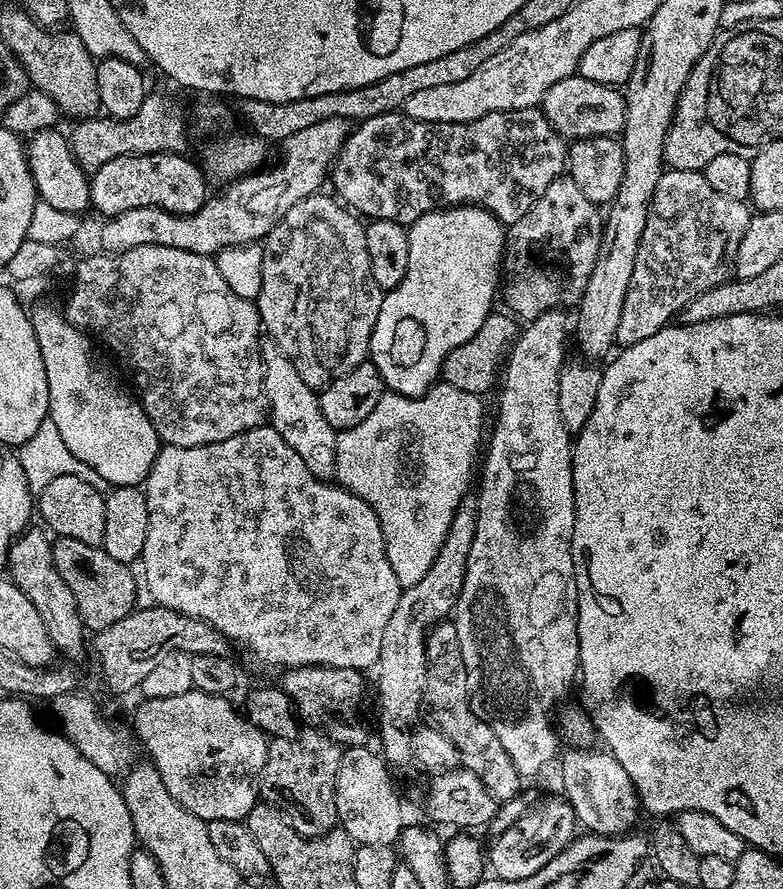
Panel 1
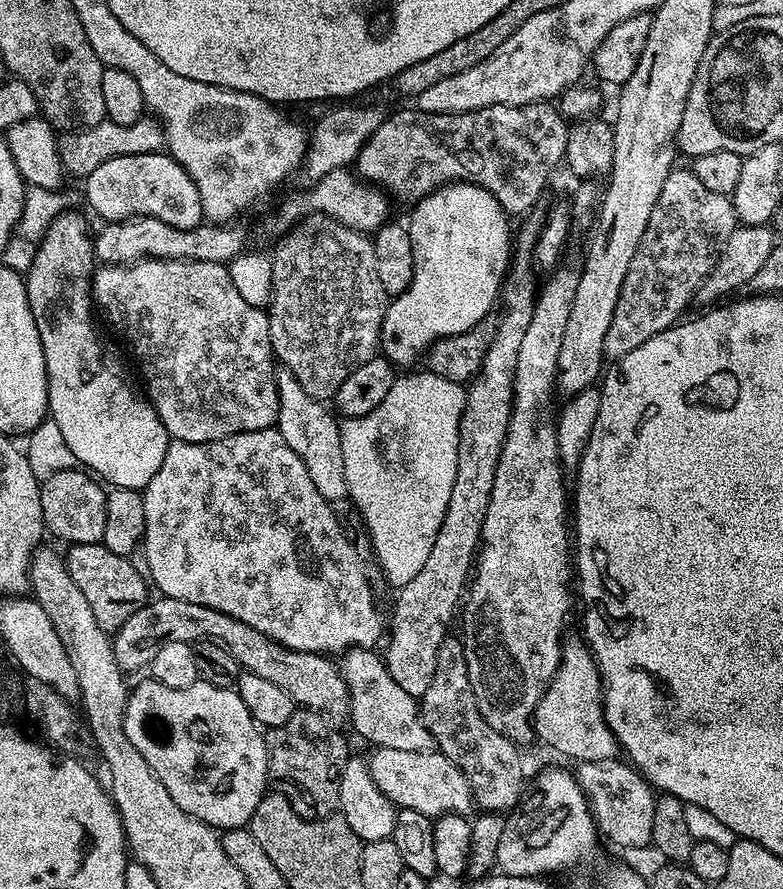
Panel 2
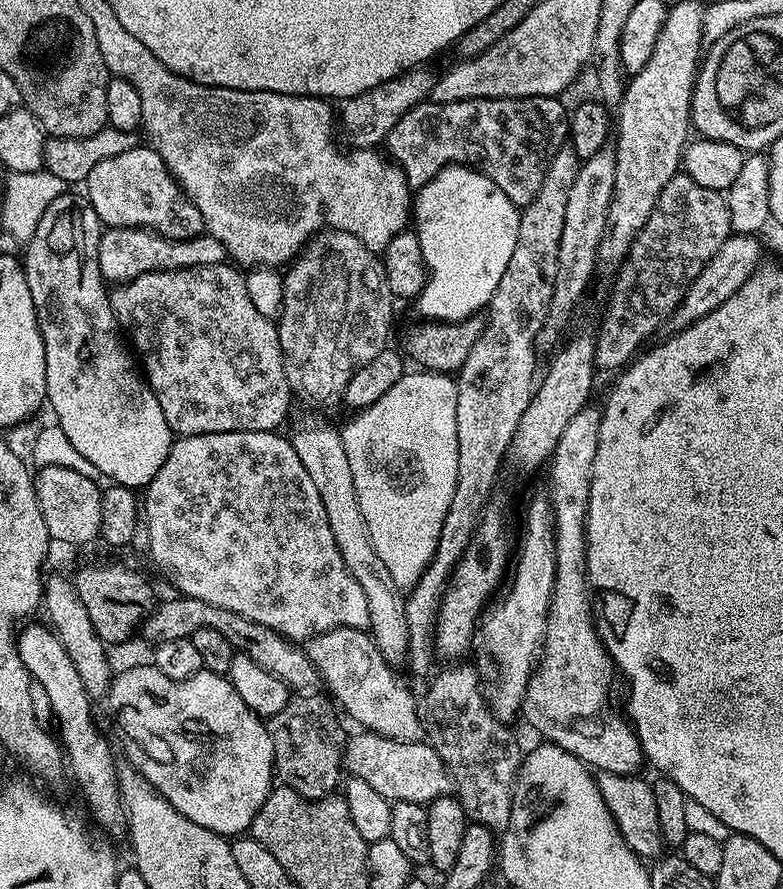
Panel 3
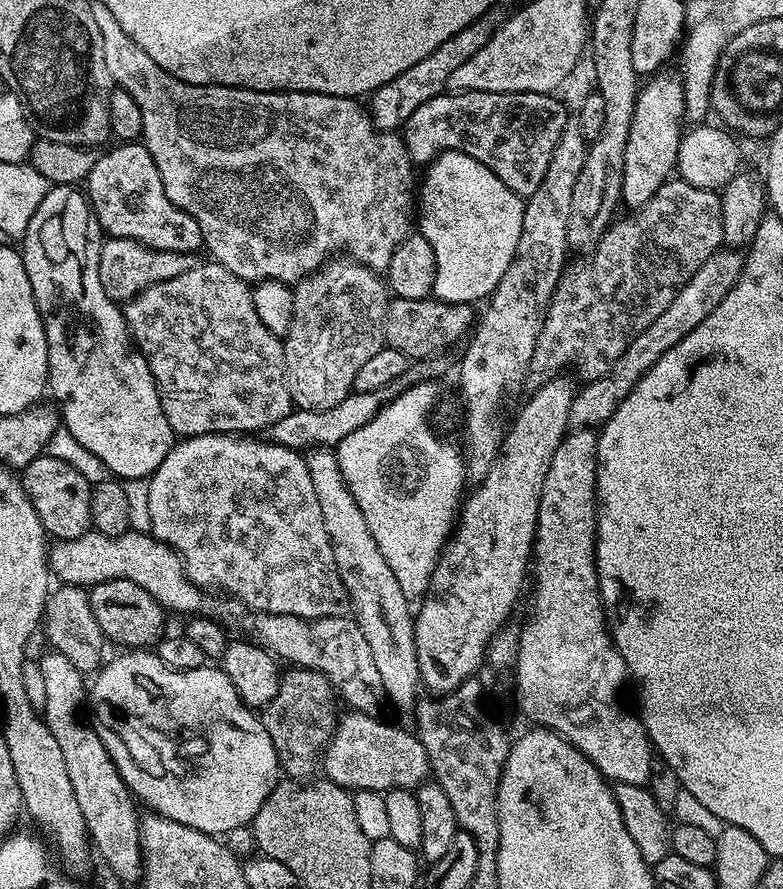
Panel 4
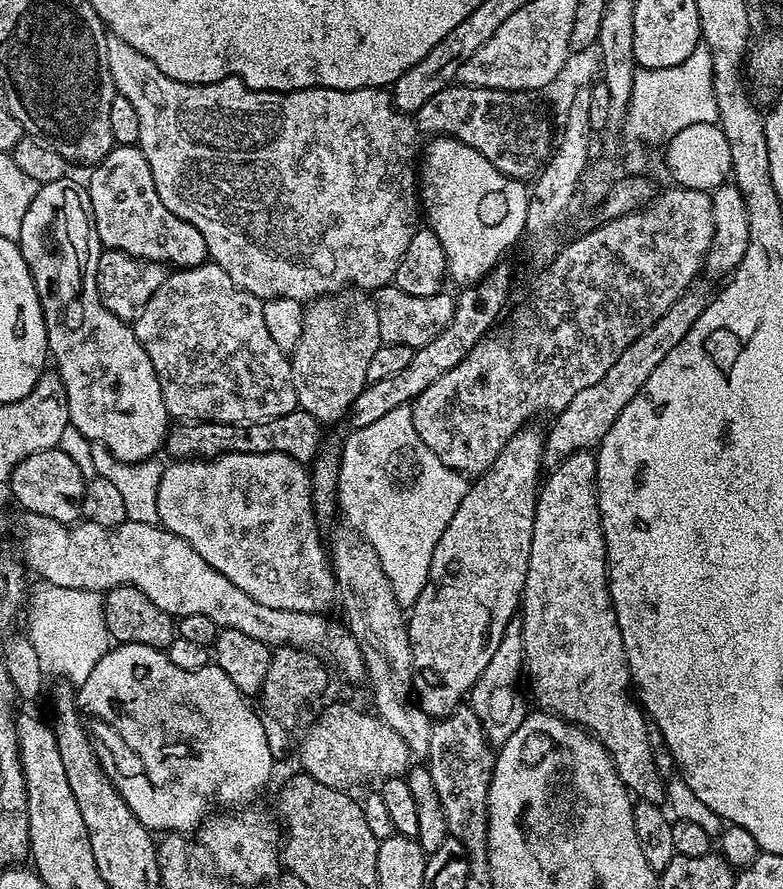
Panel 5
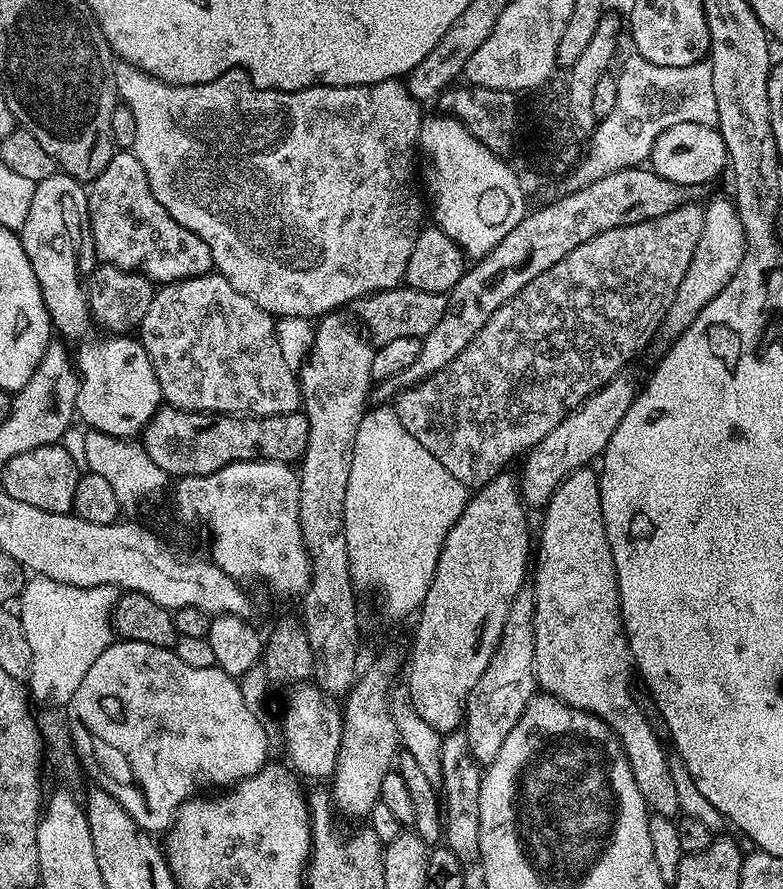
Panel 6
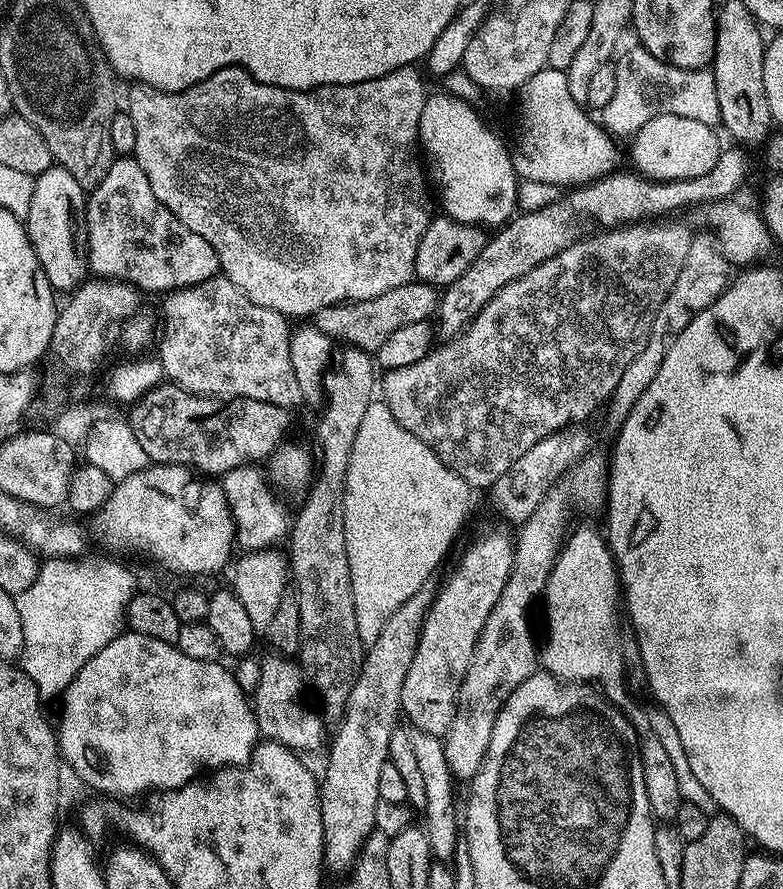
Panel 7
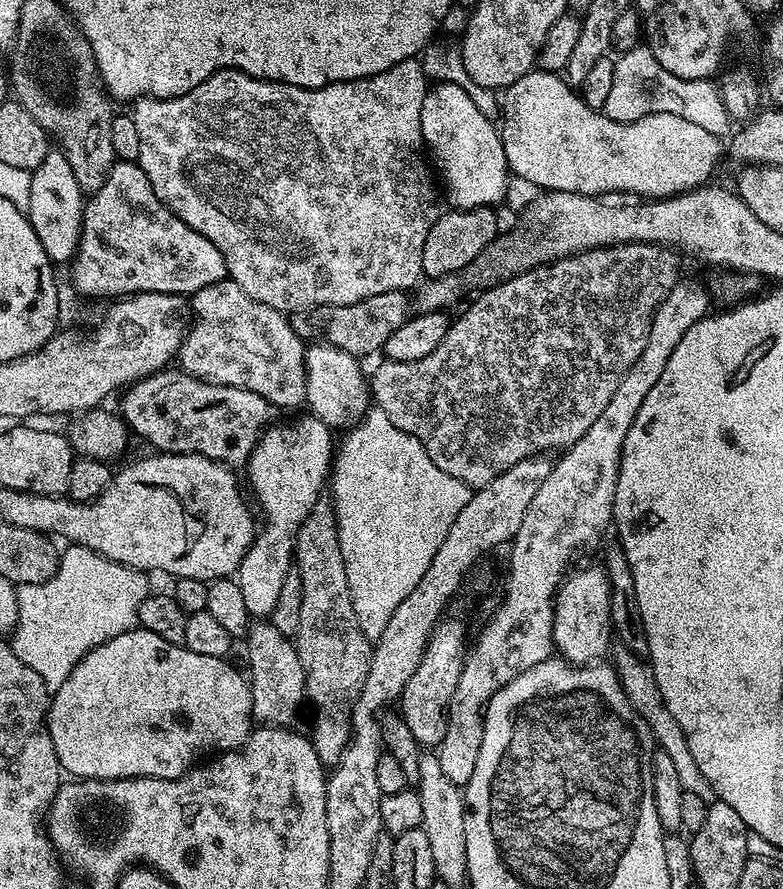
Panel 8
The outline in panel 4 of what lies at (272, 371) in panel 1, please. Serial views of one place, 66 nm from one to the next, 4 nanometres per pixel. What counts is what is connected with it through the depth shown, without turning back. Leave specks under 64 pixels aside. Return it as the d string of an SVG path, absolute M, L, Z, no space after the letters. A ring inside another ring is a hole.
M314 448L307 453L306 459L310 482L314 482L314 495L318 498L318 506L322 506L322 522L326 522L326 534L330 534L334 560L348 591L351 615L370 646L370 654L382 677L387 703L392 703L402 715L411 717L421 695L419 692L422 692L413 605L406 594L402 594L394 570L390 570L386 558L382 558L382 550L378 550L378 542L374 542L374 534L370 534L370 526L366 526L358 502L354 502L354 494L350 494L335 451Z

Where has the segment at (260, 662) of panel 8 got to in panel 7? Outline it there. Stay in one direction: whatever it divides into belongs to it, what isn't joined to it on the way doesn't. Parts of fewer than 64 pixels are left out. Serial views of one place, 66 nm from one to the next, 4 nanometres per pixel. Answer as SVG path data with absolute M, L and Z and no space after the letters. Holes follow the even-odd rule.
M271 654L260 664L260 673L256 676L256 700L254 696L254 711L256 713L256 724L260 728L260 736L272 740L279 740L281 744L289 745L301 753L316 752L324 744L324 727L326 721L319 711L304 705L300 695L306 688L306 676L301 665L295 659L284 654Z

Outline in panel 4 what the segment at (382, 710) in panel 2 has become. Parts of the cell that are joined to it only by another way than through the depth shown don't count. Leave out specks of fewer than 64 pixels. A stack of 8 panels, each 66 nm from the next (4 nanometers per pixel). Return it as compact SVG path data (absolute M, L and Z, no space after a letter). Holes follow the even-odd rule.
M90 530L86 534L82 534L82 538L61 540L53 543L48 553L48 567L51 575L55 577L55 579L57 576L57 578L60 579L59 583L64 586L91 586L93 584L101 584L102 582L110 582L111 580L129 580L130 582L134 582L138 586L142 586L142 590L146 590L146 594L150 594L169 613L190 612L188 614L203 614L206 616L211 616L212 619L220 621L221 624L227 626L229 629L235 630L235 628L241 628L242 631L249 632L249 634L244 634L247 634L253 641L255 641L255 643L259 644L261 648L265 648L267 652L271 652L273 656L279 658L281 661L289 660L287 662L289 665L297 668L309 668L315 672L320 672L326 679L328 679L333 688L335 688L337 697L339 697L343 703L344 700L346 703L348 703L347 707L349 709L371 714L380 712L378 711L380 708L380 703L383 705L386 700L384 687L382 686L382 677L378 674L378 666L374 662L373 655L370 654L370 646L366 643L366 637L364 637L362 630L358 627L358 625L356 625L356 621L351 615L345 614L343 616L327 616L326 618L318 618L317 620L303 620L297 616L283 616L282 614L270 614L269 612L253 612L251 608L247 608L246 605L241 602L241 600L236 599L235 596L229 596L227 594L213 594L211 591L205 590L201 588L200 585L195 584L195 582L192 581L191 578L189 578L186 574L186 570L184 569L184 561L181 560L178 553L176 553L172 547L170 547L168 544L163 544L161 540L156 539L155 536L149 534L147 531L144 531L145 533L136 531L137 530L129 530L122 533L120 536L107 536L101 532Z

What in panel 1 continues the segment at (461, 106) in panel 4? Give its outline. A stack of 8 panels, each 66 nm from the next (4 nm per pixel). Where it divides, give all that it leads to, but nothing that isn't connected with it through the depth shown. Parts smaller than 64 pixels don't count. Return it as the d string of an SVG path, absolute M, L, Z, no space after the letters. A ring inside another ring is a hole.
M539 107L495 112L494 114L486 114L482 118L474 118L470 122L418 122L414 118L404 115L403 111L397 110L378 114L378 118L361 120L349 131L346 142L340 153L337 154L335 164L330 169L330 184L336 187L337 193L335 192L335 195L353 213L364 218L389 220L407 226L414 223L418 218L422 218L422 214L433 212L435 208L451 208L458 204L475 204L477 208L485 208L487 212L494 214L501 224L507 226L518 222L518 218L522 218L522 214L526 214L526 210L530 210L530 206L534 206L534 202L538 202L538 198L542 198L542 190L546 190L546 186L550 186L550 182L557 180L565 168L566 140L556 132L554 126L547 120Z

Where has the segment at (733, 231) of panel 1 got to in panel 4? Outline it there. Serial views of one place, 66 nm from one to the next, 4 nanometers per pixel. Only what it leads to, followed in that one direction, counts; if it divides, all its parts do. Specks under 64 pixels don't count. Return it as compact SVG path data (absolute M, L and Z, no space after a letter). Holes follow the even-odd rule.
M670 178L658 186L658 194L643 206L635 209L625 220L617 219L608 225L600 235L600 241L587 253L585 260L569 267L560 276L552 300L548 303L548 313L544 319L544 329L540 331L540 342L535 359L544 368L577 368L581 381L597 380L674 302L674 294L690 282L694 270L710 258L710 254L720 251L724 244L722 234L722 202L720 192L711 188L699 188L679 178Z

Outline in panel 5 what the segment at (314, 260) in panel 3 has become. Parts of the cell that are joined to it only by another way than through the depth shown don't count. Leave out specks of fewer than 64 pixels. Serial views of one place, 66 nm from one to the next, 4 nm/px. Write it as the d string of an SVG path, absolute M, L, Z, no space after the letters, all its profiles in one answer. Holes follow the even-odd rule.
M345 286L341 292L319 296L304 309L302 338L290 353L292 381L299 411L309 412L321 425L349 415L354 398L369 383L366 366L381 346L378 334L378 310L367 291Z

